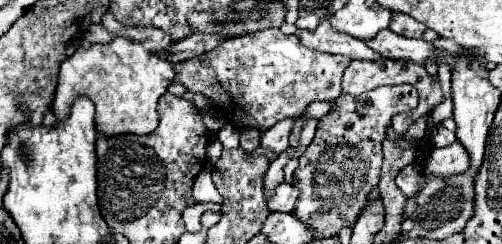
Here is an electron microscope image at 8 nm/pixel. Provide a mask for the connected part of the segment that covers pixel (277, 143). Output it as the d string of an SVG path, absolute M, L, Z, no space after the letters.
M283 119L277 125L273 125L269 131L265 131L261 135L261 147L283 153L289 145L289 133L291 133L293 125L295 125L295 119Z

